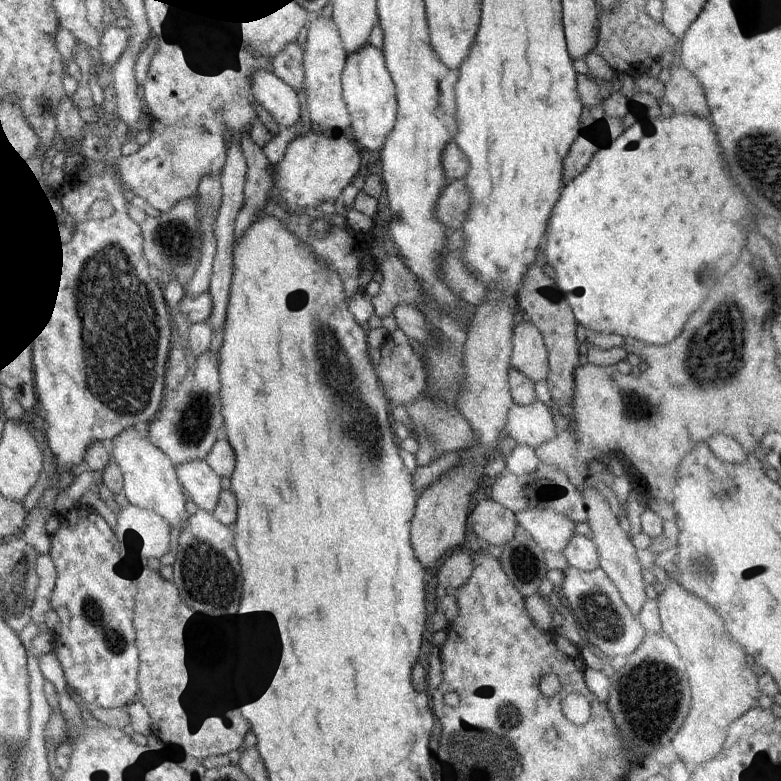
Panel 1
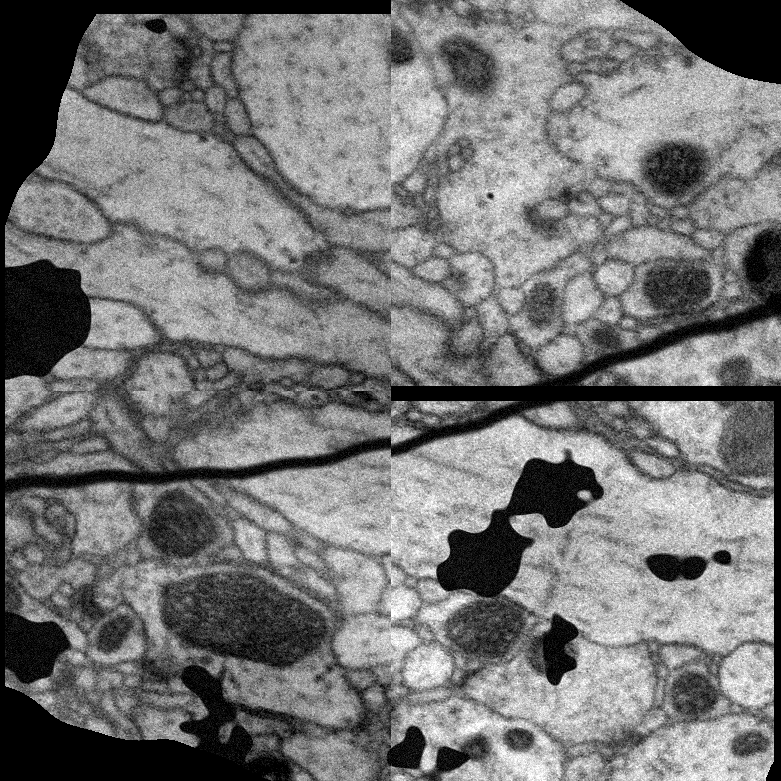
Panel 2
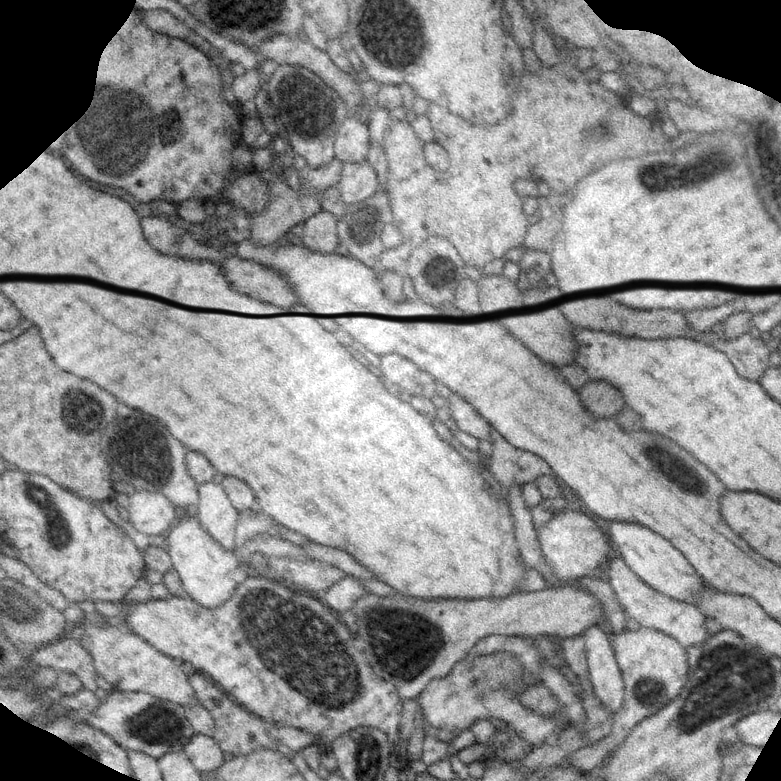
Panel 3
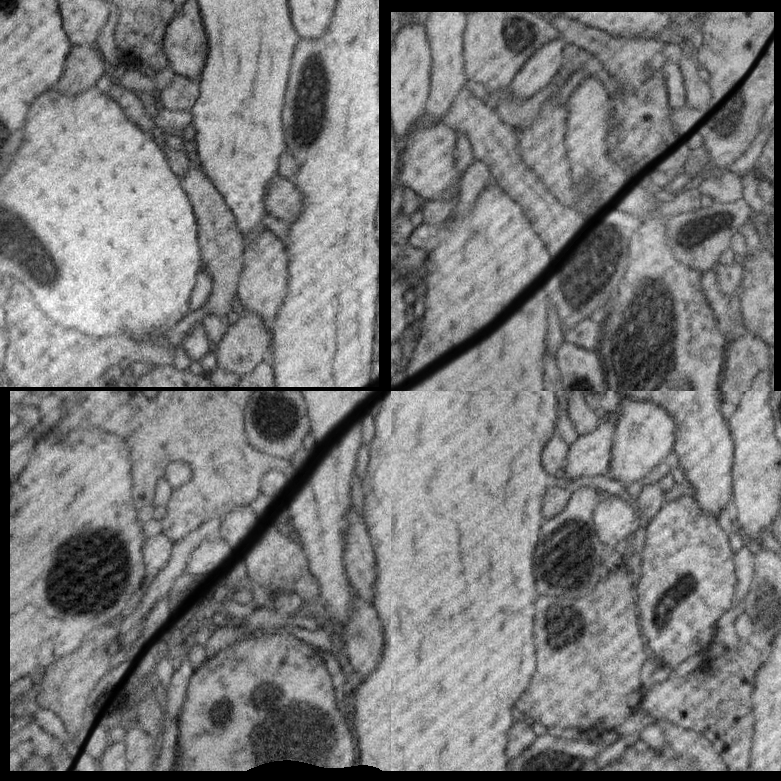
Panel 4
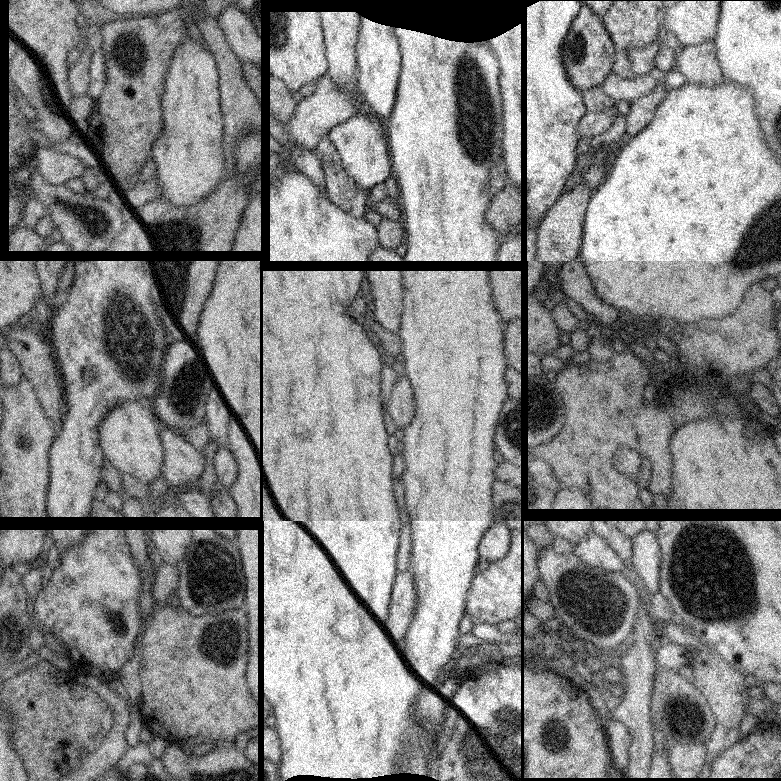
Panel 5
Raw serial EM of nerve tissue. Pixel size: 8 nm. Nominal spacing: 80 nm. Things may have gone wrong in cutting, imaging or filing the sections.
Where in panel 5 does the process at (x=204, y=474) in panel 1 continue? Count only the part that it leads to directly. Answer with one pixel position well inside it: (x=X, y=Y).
(x=183, y=465)

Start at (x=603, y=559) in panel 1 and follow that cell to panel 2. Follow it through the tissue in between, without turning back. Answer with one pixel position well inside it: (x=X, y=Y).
(x=636, y=245)

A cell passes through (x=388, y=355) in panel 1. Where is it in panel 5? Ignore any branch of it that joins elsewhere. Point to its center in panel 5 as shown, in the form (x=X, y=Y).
(x=401, y=406)

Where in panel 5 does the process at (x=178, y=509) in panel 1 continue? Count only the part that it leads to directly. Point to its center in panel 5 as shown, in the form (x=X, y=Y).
(x=129, y=436)

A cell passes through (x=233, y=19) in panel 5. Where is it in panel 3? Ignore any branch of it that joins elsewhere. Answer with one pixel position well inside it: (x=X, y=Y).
(x=607, y=683)

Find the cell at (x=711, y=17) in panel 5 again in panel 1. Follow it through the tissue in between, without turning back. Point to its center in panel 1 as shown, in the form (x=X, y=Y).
(x=680, y=10)

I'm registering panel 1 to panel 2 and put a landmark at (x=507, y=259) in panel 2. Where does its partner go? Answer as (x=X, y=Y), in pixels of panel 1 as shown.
(x=561, y=447)

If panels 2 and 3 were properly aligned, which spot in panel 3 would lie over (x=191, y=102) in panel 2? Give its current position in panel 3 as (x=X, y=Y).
(x=756, y=347)

